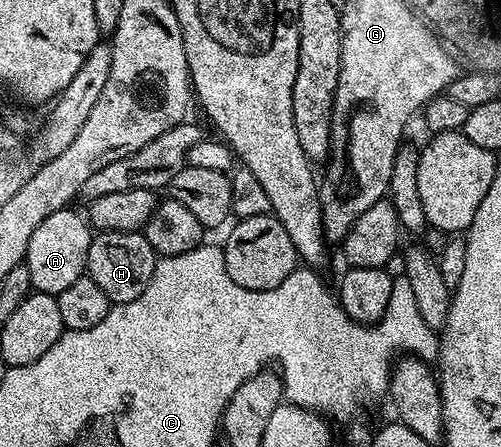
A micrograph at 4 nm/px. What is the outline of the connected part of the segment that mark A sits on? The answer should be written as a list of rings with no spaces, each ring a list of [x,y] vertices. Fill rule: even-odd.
[[[67,207],[48,215],[48,219],[44,219],[40,227],[36,227],[32,239],[28,239],[24,264],[28,267],[30,284],[37,292],[57,295],[60,291],[72,287],[72,283],[76,283],[76,279],[80,279],[86,273],[92,229],[83,214],[81,217],[72,210],[73,208]]]

